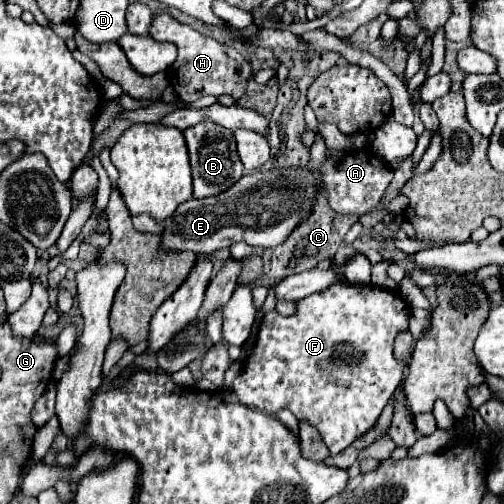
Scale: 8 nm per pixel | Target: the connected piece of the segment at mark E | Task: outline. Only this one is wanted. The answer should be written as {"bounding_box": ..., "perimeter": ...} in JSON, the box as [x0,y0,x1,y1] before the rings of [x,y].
{"bounding_box":[161,133,327,255],"perimeter":[[[315,133],[311,147],[309,169],[273,169],[243,175],[231,189],[207,199],[189,199],[163,221],[161,249],[167,253],[193,251],[197,255],[211,255],[217,249],[231,247],[233,243],[247,243],[259,247],[275,247],[287,239],[301,219],[311,213],[315,201],[315,185],[319,181],[319,167],[327,157],[325,141]]]}

